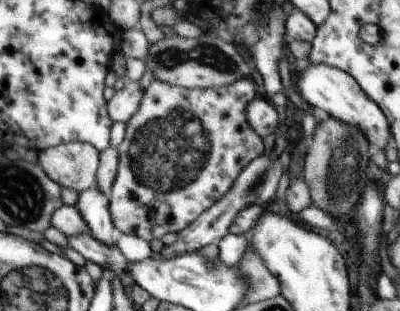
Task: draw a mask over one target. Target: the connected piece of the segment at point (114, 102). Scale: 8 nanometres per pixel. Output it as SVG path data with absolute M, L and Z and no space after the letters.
M125 80L124 87L115 91L113 97L107 101L109 118L113 122L127 122L139 108L143 100L144 89L139 81Z

